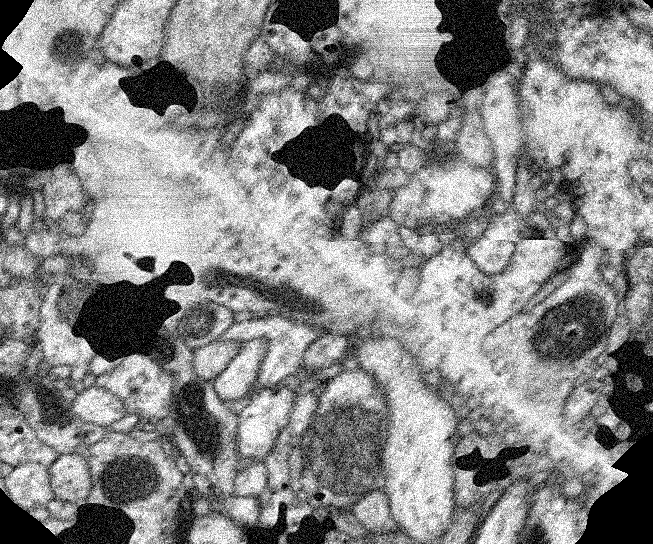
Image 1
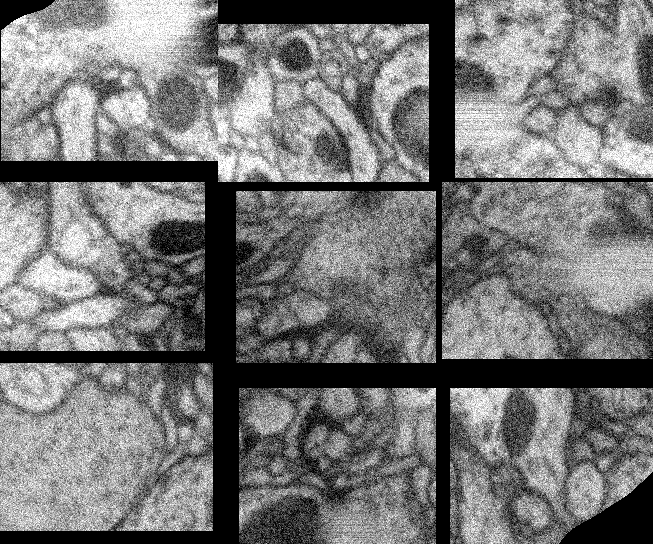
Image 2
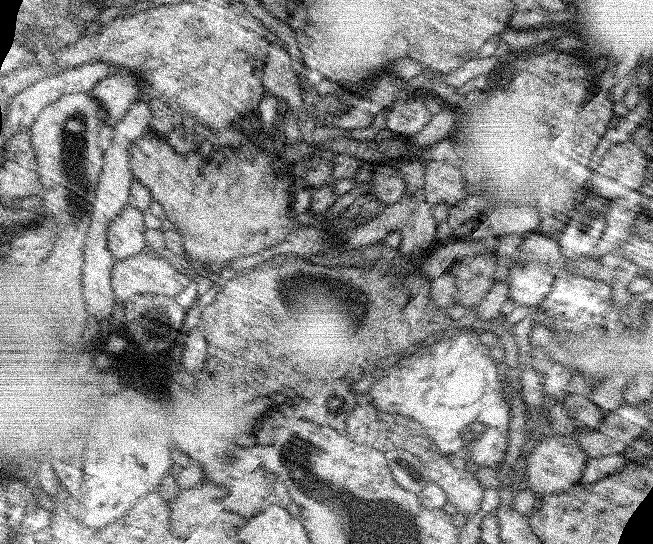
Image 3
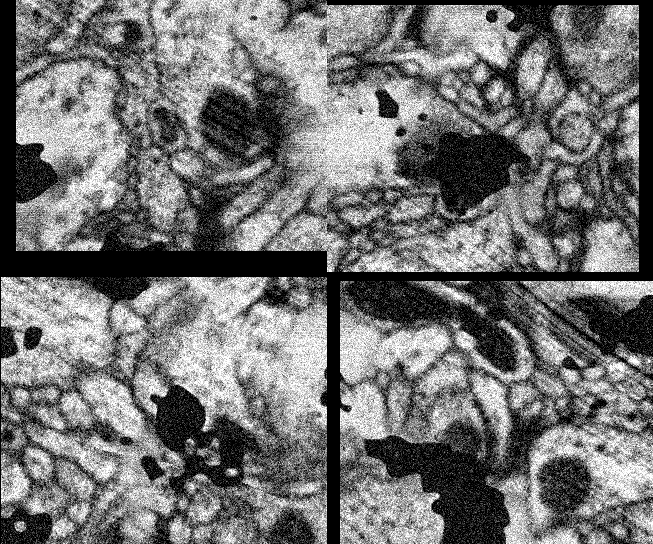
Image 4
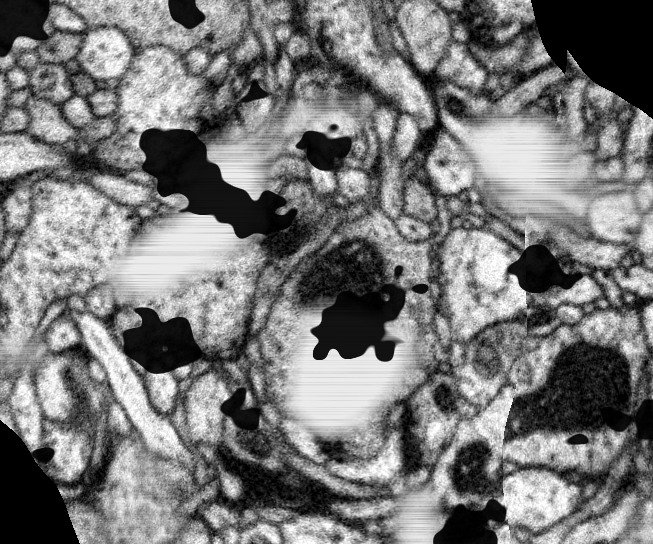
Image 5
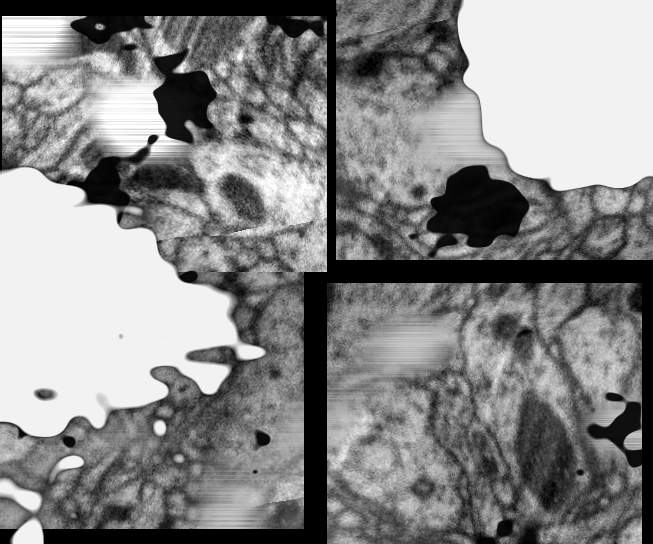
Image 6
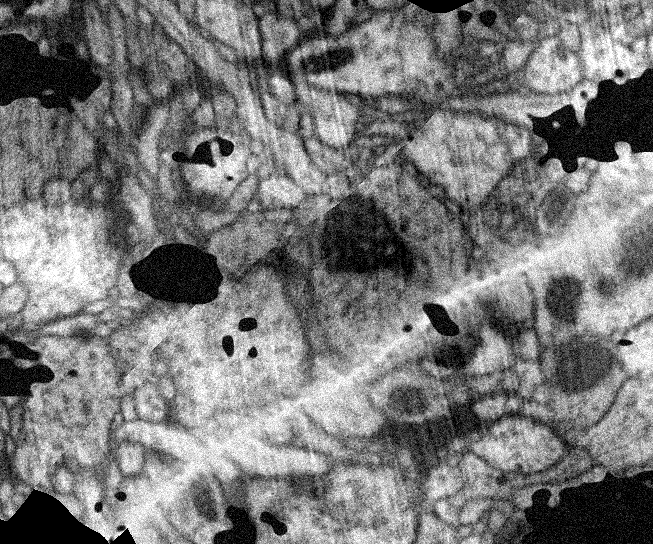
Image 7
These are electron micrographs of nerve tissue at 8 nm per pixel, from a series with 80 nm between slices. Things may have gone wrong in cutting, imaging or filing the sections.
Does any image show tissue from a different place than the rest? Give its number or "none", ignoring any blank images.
1

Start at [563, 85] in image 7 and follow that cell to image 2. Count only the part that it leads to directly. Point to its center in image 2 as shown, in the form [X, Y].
[584, 492]

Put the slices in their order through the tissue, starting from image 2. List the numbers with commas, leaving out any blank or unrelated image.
2, 4, 6, 3, 5, 7

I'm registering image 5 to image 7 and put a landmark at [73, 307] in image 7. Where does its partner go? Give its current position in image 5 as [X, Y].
[129, 172]

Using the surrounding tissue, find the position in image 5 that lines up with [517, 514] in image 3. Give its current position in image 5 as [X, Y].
[633, 269]

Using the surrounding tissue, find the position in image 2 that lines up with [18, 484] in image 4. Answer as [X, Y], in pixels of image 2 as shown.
[51, 373]

